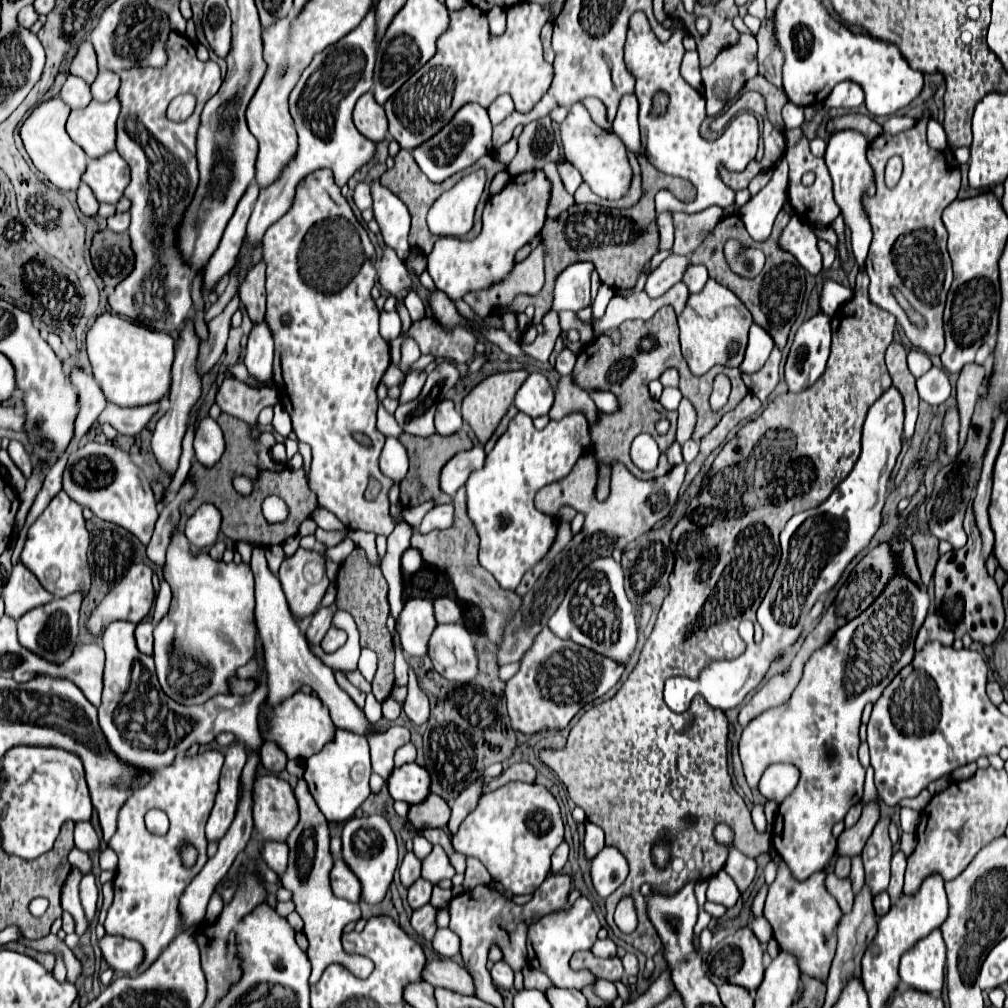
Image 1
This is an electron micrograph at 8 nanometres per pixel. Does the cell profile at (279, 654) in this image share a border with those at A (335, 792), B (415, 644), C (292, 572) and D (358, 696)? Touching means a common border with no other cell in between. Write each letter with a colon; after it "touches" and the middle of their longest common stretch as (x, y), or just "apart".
A: touches (351, 731)
B: apart
C: touches (286, 599)
D: touches (345, 691)

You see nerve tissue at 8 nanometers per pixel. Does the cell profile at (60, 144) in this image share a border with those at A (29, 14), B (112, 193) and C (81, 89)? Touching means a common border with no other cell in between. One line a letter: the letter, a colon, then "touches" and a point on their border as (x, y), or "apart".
A: apart
B: touches (84, 171)
C: touches (64, 102)

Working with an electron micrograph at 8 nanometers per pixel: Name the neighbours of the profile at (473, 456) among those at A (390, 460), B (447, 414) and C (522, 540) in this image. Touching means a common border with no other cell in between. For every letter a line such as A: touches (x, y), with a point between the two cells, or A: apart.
A: apart
B: apart
C: touches (475, 469)

